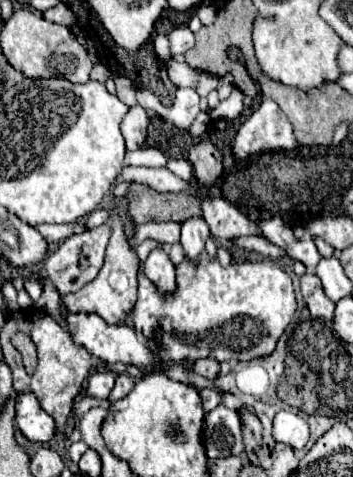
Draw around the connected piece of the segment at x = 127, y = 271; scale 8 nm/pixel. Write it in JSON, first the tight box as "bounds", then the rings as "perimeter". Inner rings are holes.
{"bounds":[61,208,139,324],"perimeter":[[[113,208],[113,216],[111,216],[111,230],[113,236],[109,240],[107,246],[107,254],[105,254],[105,264],[99,270],[97,278],[91,280],[87,286],[83,286],[81,290],[73,292],[73,294],[65,294],[61,298],[63,306],[73,312],[85,312],[85,314],[97,314],[101,316],[107,324],[123,324],[127,314],[131,312],[135,298],[137,298],[137,272],[139,272],[139,258],[137,252],[131,248],[129,238],[125,236],[125,226],[121,220],[121,214],[117,208]]]}

